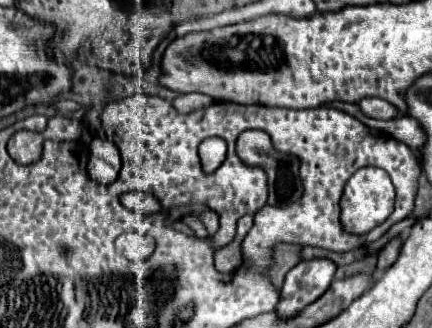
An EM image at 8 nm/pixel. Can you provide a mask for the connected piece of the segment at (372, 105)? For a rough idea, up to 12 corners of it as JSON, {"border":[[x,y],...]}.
{"border":[[380,98],[358,104],[370,118],[392,120],[398,110]]}

